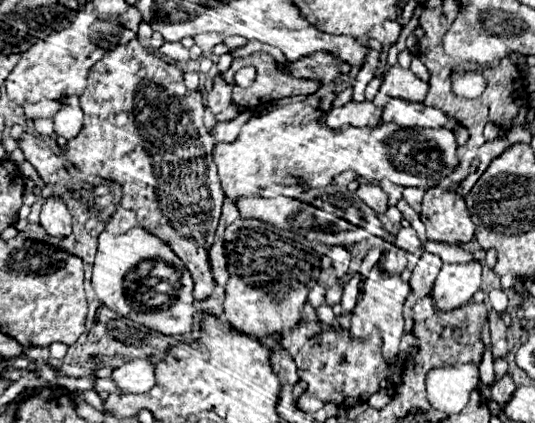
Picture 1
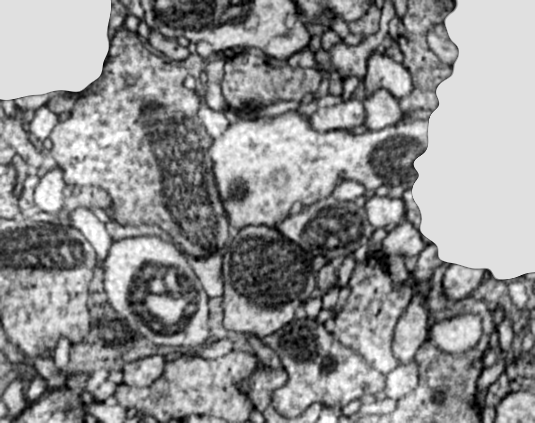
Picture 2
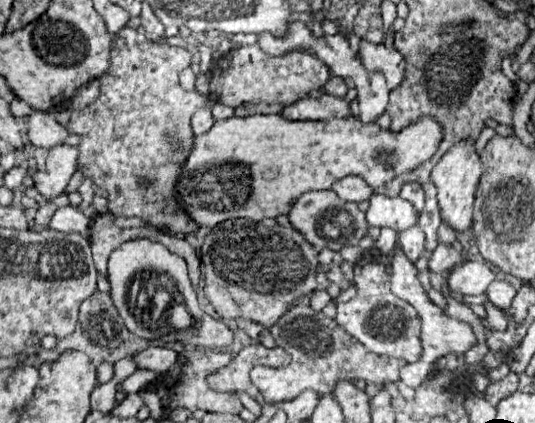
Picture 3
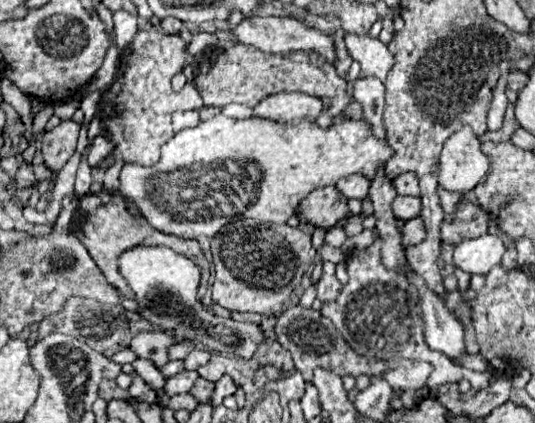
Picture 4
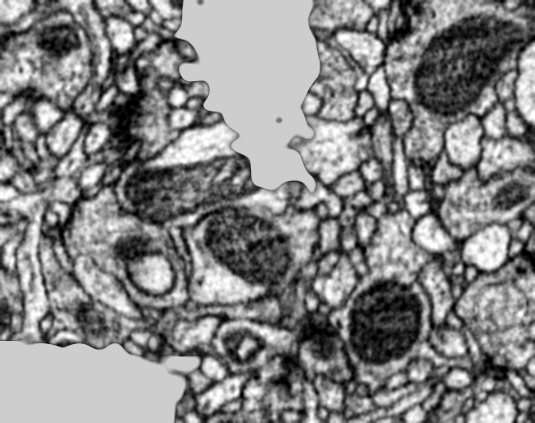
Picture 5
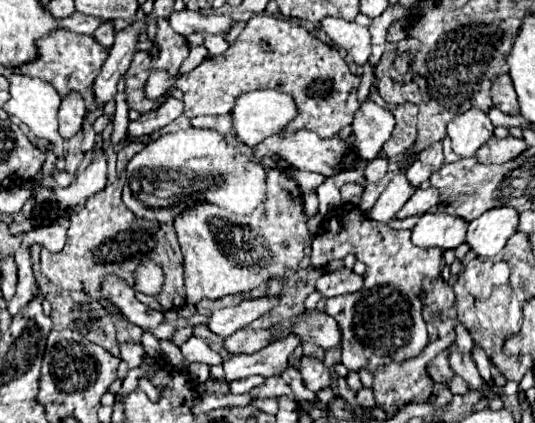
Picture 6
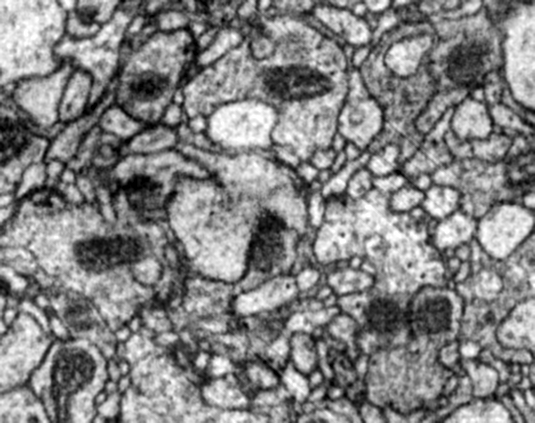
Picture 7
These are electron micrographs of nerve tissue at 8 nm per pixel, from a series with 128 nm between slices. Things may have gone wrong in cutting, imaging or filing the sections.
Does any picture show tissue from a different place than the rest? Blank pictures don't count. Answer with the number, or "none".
none

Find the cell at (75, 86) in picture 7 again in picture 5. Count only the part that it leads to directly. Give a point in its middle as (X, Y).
(60, 140)

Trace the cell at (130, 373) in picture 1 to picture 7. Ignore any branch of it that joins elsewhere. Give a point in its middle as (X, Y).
(269, 298)

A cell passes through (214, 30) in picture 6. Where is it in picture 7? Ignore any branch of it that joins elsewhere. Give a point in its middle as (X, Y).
(173, 20)

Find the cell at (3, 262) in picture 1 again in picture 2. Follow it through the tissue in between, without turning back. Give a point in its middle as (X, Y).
(37, 269)

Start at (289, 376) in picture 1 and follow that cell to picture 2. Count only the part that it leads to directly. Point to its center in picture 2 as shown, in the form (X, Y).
(269, 359)

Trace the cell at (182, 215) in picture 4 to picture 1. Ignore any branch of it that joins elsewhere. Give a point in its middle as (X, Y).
(284, 148)

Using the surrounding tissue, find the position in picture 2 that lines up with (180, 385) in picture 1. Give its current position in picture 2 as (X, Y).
(173, 388)

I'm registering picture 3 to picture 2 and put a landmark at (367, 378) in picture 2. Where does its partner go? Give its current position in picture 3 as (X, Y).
(376, 370)

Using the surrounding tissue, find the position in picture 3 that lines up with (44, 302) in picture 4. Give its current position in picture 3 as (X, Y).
(49, 305)

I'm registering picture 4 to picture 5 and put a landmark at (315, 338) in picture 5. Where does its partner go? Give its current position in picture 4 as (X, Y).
(308, 328)

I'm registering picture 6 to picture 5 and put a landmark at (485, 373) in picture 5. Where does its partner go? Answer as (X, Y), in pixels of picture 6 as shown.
(489, 386)

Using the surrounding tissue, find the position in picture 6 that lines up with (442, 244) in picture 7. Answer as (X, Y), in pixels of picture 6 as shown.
(438, 237)

